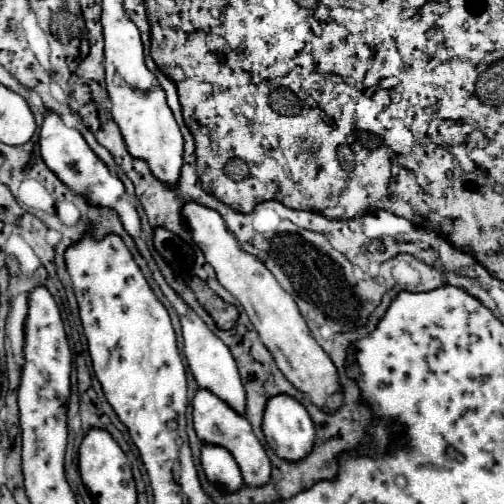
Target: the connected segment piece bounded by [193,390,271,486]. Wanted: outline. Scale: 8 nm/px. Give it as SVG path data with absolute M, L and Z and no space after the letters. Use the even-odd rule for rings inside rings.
M199 390L193 400L193 426L197 432L197 438L201 444L211 444L211 446L223 446L231 452L235 462L239 464L243 472L243 480L247 486L265 486L271 478L271 462L265 454L265 448L257 440L257 436L251 430L251 424L247 422L245 416L237 414L233 408L229 408L223 400L219 400L215 394L209 390Z

